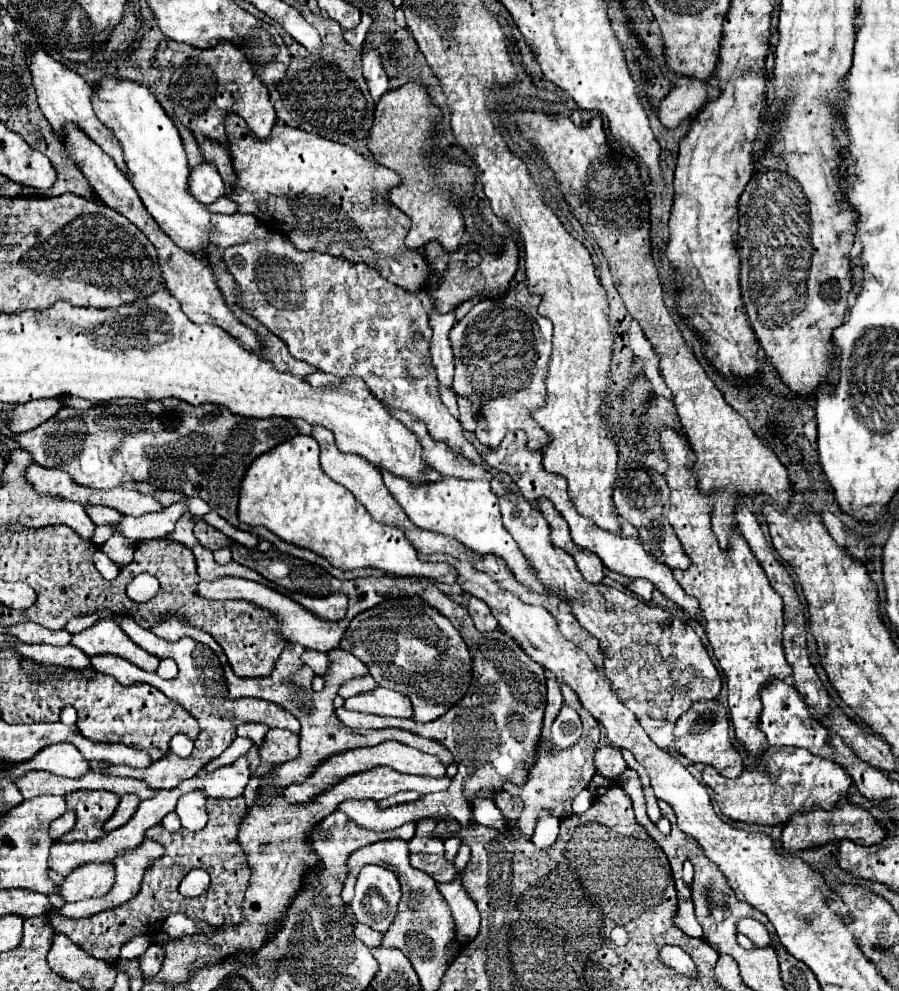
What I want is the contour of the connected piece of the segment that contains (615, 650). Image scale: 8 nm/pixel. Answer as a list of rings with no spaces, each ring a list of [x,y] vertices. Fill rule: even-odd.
[[[500,495],[498,501],[500,501],[504,527],[508,529],[508,533],[518,543],[520,551],[526,555],[526,559],[536,569],[538,579],[546,585],[550,583],[552,589],[558,587],[558,591],[562,591],[566,597],[570,597],[566,601],[568,601],[572,613],[576,615],[576,619],[580,621],[580,625],[600,641],[600,645],[606,653],[604,673],[612,681],[612,689],[618,693],[618,699],[634,713],[634,719],[638,719],[638,723],[646,729],[650,739],[660,749],[670,751],[674,745],[674,725],[680,719],[680,715],[686,713],[694,703],[706,701],[706,699],[716,699],[716,695],[720,693],[720,675],[716,673],[716,667],[710,661],[696,631],[686,621],[668,613],[662,607],[644,603],[628,593],[622,593],[622,591],[602,585],[602,583],[586,583],[586,579],[582,579],[574,559],[560,547],[554,547],[554,543],[550,541],[550,525],[546,523],[544,515],[538,509],[534,509],[522,497],[516,497],[516,501],[512,501],[508,495]]]

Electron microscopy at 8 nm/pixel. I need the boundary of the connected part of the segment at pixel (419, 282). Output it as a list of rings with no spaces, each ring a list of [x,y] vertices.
[[[228,115],[226,133],[230,141],[228,149],[232,153],[232,163],[238,173],[238,185],[230,197],[238,203],[240,213],[254,215],[268,231],[284,235],[300,251],[326,251],[334,257],[342,255],[350,261],[362,261],[368,267],[378,269],[378,273],[394,285],[414,293],[426,289],[430,279],[430,265],[418,249],[408,249],[404,245],[404,239],[410,231],[410,219],[388,199],[388,191],[402,183],[402,177],[396,171],[390,171],[384,165],[362,157],[348,145],[286,125],[276,125],[270,137],[260,141],[252,135],[242,117]]]

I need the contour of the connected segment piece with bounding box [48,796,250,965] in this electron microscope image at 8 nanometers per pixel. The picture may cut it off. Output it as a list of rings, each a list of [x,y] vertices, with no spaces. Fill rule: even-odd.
[[[242,796],[228,800],[207,800],[206,807],[208,823],[198,833],[190,833],[182,827],[170,833],[160,824],[146,831],[145,837],[160,843],[166,849],[166,853],[146,869],[140,891],[130,901],[86,919],[68,919],[58,915],[56,911],[50,911],[48,919],[52,927],[58,933],[66,933],[76,945],[90,951],[94,957],[116,965],[120,947],[134,935],[156,935],[162,929],[162,923],[166,921],[166,915],[184,913],[196,919],[206,919],[206,923],[216,927],[224,923],[240,923],[240,903],[244,899],[244,891],[250,879],[250,869],[244,859],[244,851],[236,841],[236,831],[238,823],[246,815],[247,808]],[[192,869],[204,869],[210,875],[210,887],[204,895],[194,899],[182,897],[178,891],[180,881]]]

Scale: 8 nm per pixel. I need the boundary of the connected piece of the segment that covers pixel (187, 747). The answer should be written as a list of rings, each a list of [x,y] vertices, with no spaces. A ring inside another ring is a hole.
[[[174,735],[170,739],[170,751],[178,757],[188,757],[192,753],[192,741],[186,735]]]

